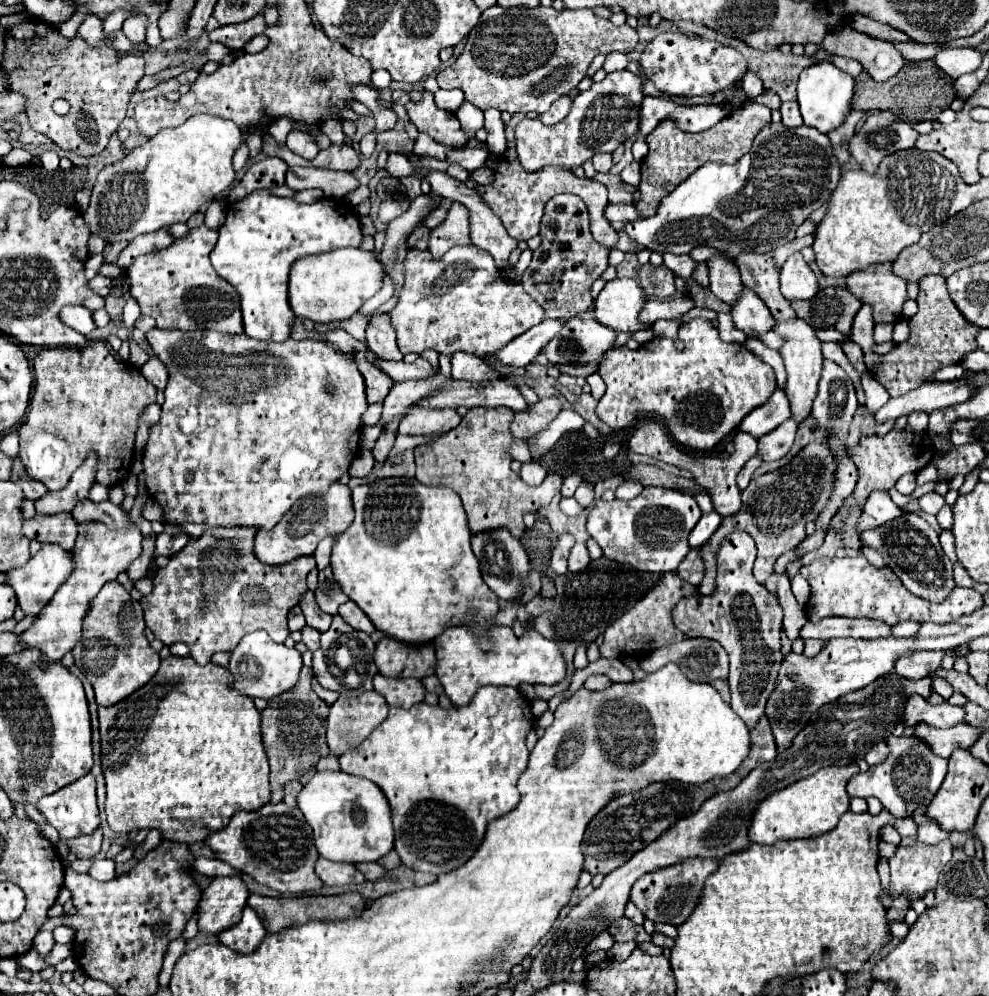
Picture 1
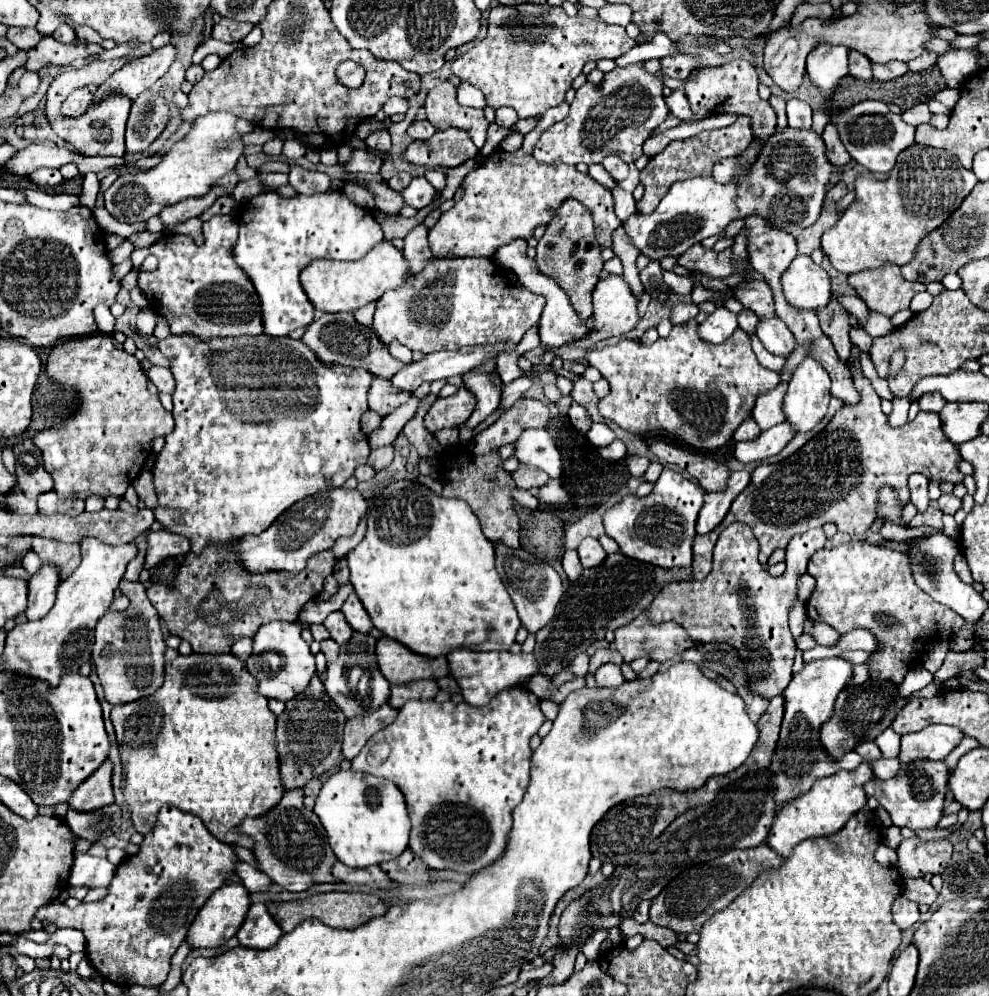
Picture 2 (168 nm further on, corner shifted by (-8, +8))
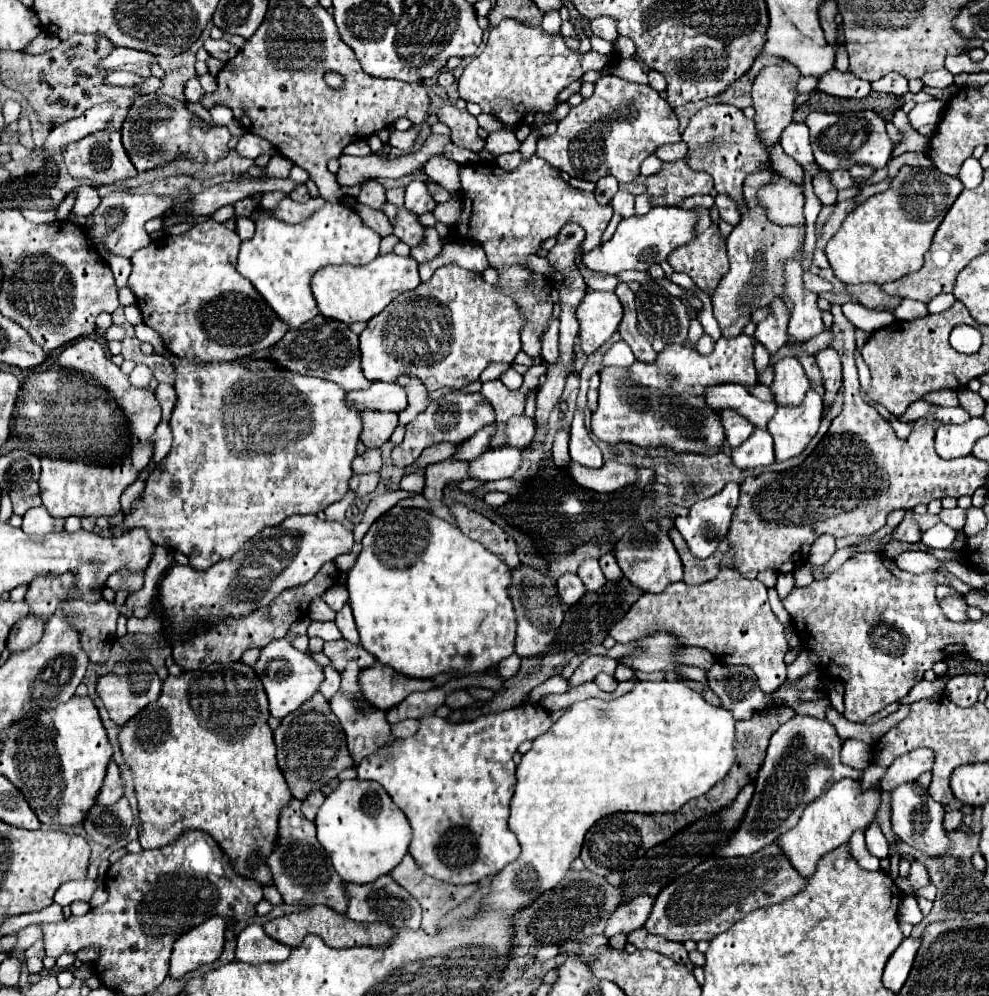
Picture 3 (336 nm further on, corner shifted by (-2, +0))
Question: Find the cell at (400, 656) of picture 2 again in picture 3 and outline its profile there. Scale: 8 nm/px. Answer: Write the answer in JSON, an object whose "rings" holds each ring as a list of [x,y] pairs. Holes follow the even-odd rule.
{"rings":[[[375,662],[373,666],[365,668],[361,672],[359,680],[361,680],[365,698],[381,710],[389,710],[389,708],[397,706],[411,692],[433,688],[433,680],[409,678],[409,676],[393,670],[391,666],[383,666],[381,662]]]}

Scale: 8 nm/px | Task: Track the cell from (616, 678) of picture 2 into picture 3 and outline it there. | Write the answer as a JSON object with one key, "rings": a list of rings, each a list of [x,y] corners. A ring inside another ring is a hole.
{"rings":[[[599,674],[599,676],[595,678],[595,684],[597,684],[601,690],[605,690],[605,692],[613,692],[613,690],[617,688],[617,680],[615,680],[613,676],[609,676],[609,674]]]}

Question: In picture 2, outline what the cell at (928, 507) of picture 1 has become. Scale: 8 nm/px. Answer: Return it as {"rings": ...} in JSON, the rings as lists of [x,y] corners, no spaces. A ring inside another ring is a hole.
{"rings":[[[943,494],[937,502],[939,502],[939,508],[943,514],[955,514],[961,508],[961,498],[957,498],[953,494]]]}

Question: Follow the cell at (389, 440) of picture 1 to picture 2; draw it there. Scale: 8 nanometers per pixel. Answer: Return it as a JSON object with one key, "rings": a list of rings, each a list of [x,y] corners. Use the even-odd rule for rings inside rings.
{"rings":[[[383,446],[383,448],[371,450],[367,464],[371,464],[371,468],[375,468],[375,472],[379,472],[379,470],[387,468],[393,462],[393,454],[395,454],[393,446]]]}

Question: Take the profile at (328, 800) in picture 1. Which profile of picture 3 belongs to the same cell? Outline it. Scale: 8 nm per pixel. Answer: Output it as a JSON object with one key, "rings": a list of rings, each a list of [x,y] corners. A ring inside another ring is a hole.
{"rings":[[[343,780],[331,794],[325,796],[315,824],[317,840],[329,854],[333,868],[343,882],[353,884],[373,882],[377,876],[389,874],[407,854],[411,842],[411,826],[405,814],[377,782]]]}

